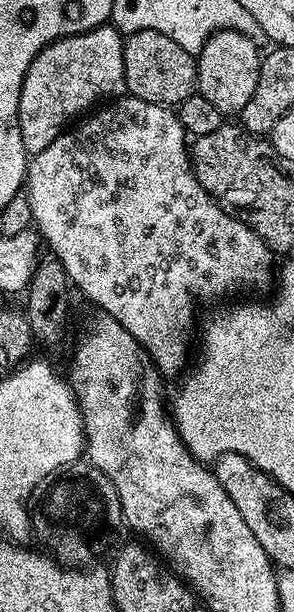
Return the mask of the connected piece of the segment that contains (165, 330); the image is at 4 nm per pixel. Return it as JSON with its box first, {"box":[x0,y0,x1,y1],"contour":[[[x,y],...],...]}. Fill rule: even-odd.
{"box":[25,96,276,375],"contour":[[[120,96],[110,104],[96,109],[83,121],[64,129],[57,136],[57,140],[53,140],[53,144],[45,148],[45,152],[30,159],[25,179],[25,198],[27,194],[27,202],[31,205],[31,218],[36,222],[34,225],[42,241],[51,245],[50,253],[63,265],[68,283],[74,289],[76,286],[93,305],[100,306],[104,315],[123,325],[147,349],[147,354],[160,375],[175,374],[187,362],[187,349],[191,346],[191,329],[195,326],[195,301],[198,298],[223,298],[234,290],[263,290],[267,285],[270,287],[273,271],[276,269],[276,255],[265,244],[265,240],[261,240],[261,236],[253,232],[253,228],[241,224],[241,220],[225,213],[209,196],[209,192],[201,188],[195,168],[191,164],[189,135],[172,107],[149,104],[145,100],[137,100],[130,96]]]}

